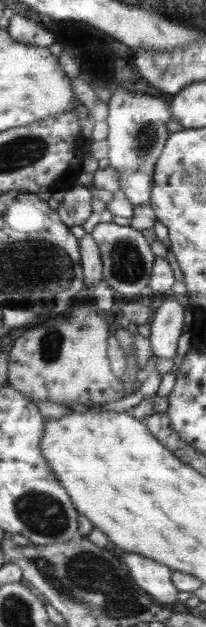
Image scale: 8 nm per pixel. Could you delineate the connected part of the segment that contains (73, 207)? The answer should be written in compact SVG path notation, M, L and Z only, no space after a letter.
M81 184L67 188L63 201L56 210L61 220L68 226L82 226L93 214L91 192Z

